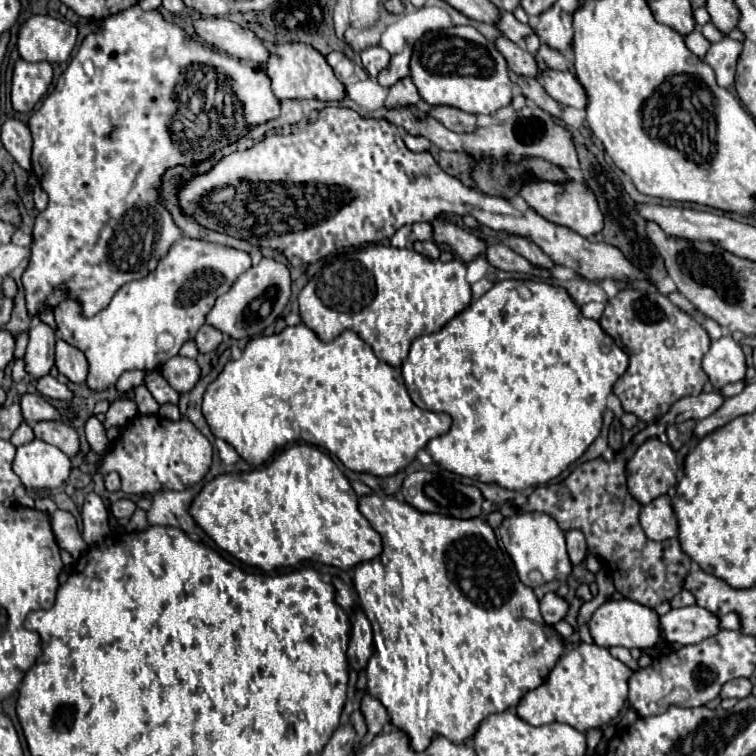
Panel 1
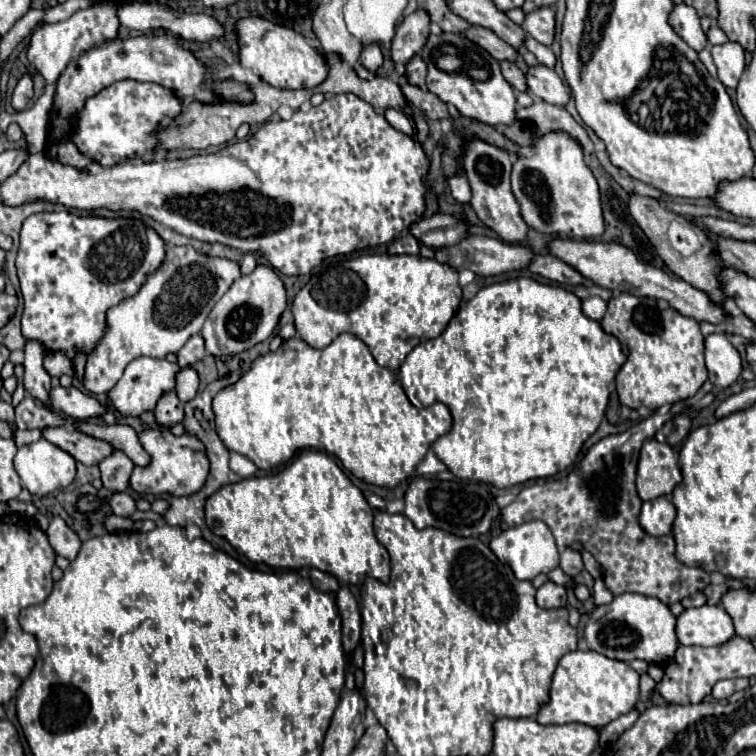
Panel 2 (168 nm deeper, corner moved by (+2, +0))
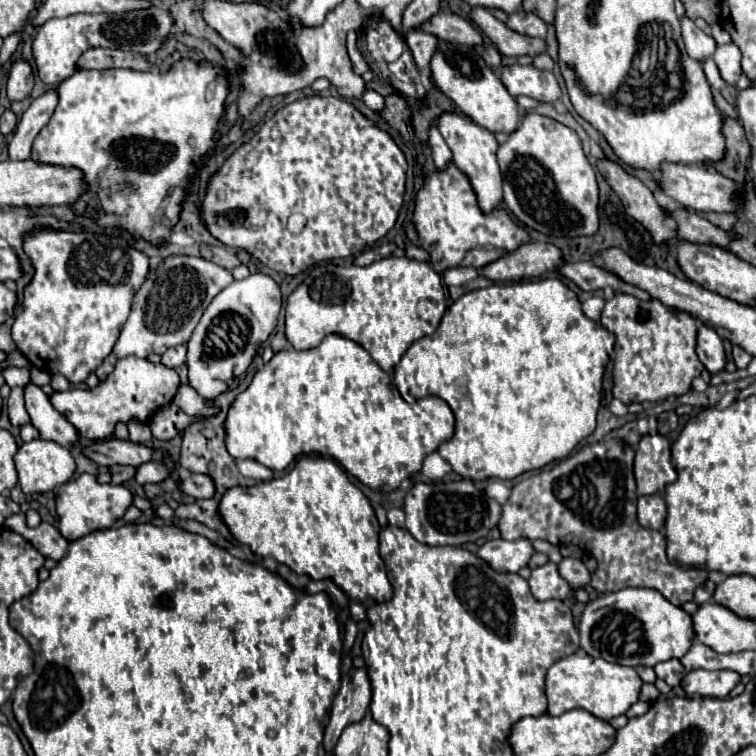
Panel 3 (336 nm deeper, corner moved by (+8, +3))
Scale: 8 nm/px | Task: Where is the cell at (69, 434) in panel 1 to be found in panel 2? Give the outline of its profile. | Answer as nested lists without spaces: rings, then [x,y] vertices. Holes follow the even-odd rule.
[[[67,422],[61,426],[49,427],[43,430],[43,438],[51,444],[59,446],[61,450],[69,452],[75,460],[79,460],[85,466],[95,466],[103,458],[113,454],[113,446],[105,440],[97,440],[93,436],[87,436],[85,432],[79,432]]]

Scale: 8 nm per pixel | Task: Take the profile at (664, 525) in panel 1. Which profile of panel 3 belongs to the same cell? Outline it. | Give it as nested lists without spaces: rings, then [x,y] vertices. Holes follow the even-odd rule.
[[[647,495],[639,497],[637,501],[637,519],[639,525],[645,529],[657,529],[661,531],[665,525],[665,501],[661,495]]]

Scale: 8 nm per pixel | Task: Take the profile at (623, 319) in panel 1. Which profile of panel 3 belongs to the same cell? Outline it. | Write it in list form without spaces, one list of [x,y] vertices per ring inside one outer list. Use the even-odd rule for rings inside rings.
[[[617,291],[615,297],[609,299],[609,301],[605,303],[605,307],[603,307],[601,325],[617,337],[617,341],[615,341],[615,367],[613,367],[613,381],[615,381],[615,385],[613,385],[613,397],[619,399],[619,401],[623,401],[625,405],[629,405],[629,403],[643,403],[643,401],[663,401],[663,399],[667,399],[669,395],[683,395],[683,393],[687,393],[687,391],[691,389],[691,381],[693,381],[695,377],[699,377],[701,371],[703,371],[703,365],[701,365],[701,361],[699,361],[699,357],[697,357],[697,353],[695,353],[695,339],[697,339],[697,323],[695,323],[695,319],[693,319],[691,315],[687,315],[687,313],[681,313],[681,311],[675,311],[675,309],[665,307],[665,305],[663,305],[661,301],[657,301],[657,299],[641,301],[641,299],[637,299],[637,297],[629,295],[629,293],[619,293],[619,291]]]

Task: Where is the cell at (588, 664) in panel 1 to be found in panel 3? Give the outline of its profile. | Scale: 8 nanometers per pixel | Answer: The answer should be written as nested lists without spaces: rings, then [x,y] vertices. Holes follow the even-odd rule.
[[[583,651],[567,655],[555,661],[545,679],[545,693],[547,693],[547,713],[549,715],[563,715],[571,709],[585,709],[597,719],[609,721],[617,715],[623,715],[639,697],[643,681],[639,679],[633,667],[609,663],[603,659],[595,659]]]

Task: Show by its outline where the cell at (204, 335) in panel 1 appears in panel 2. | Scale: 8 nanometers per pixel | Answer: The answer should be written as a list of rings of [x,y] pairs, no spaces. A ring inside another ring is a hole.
[[[197,334],[197,336],[191,336],[191,338],[187,340],[187,344],[179,350],[179,360],[177,360],[177,364],[179,364],[181,368],[187,368],[187,366],[191,366],[191,364],[195,364],[195,362],[199,362],[199,360],[203,360],[203,358],[205,358],[205,348],[203,348],[201,336]]]

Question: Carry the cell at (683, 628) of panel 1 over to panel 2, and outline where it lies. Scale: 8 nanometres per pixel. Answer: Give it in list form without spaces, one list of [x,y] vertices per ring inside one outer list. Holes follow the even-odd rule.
[[[705,604],[689,608],[677,618],[677,638],[685,646],[723,646],[735,638],[735,628],[721,604]]]

